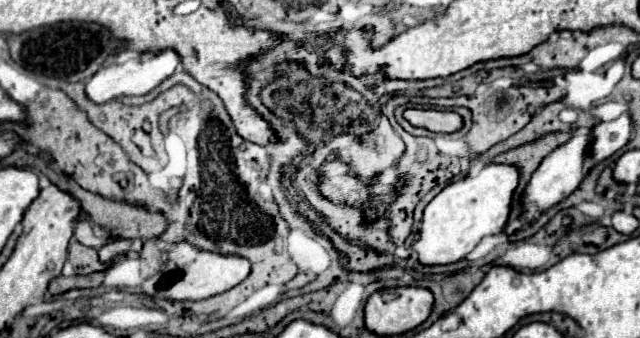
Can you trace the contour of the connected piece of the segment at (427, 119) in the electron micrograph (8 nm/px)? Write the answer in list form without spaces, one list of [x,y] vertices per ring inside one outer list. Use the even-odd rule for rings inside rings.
[[[404,109],[404,119],[414,127],[424,127],[434,133],[456,133],[464,125],[458,113],[436,109]]]

